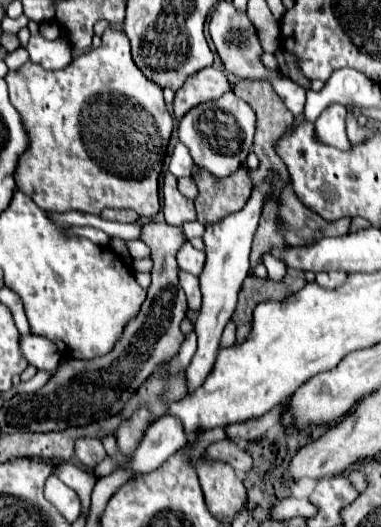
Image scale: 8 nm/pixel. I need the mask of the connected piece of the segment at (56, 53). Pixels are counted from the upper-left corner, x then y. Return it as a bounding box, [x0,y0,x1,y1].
[27,21,71,69]

